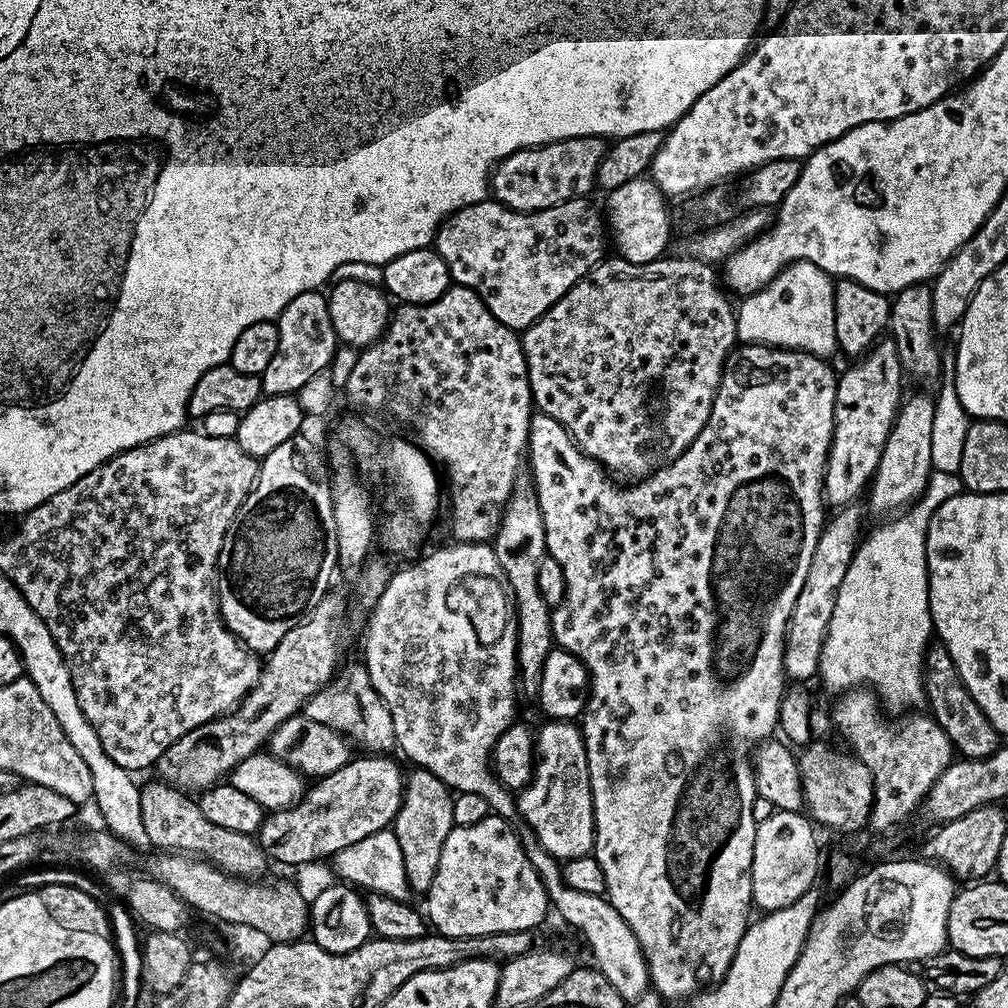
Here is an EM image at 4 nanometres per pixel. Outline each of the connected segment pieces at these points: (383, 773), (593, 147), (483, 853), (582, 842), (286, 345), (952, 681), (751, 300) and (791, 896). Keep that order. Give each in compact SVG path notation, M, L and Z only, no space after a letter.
M360 754L360 757L349 759L346 766L342 766L342 770L334 770L334 774L329 776L319 777L315 781L316 784L305 791L304 796L296 804L292 804L288 808L280 808L276 812L268 812L264 817L264 821L260 824L260 830L258 833L258 843L260 849L268 857L269 861L275 862L276 860L280 864L308 864L311 860L324 860L336 855L338 850L346 850L346 846L354 846L354 842L362 842L362 838L370 838L370 834L378 834L385 831L395 821L398 810L400 809L400 803L404 797L404 778L406 775L405 769L400 769L400 764L396 760L391 760L393 757L388 754Z
M579 136L555 140L553 144L540 144L537 148L523 148L496 163L490 181L491 195L501 204L519 212L541 212L567 200L587 197L588 191L596 188L598 166L602 162L605 151L606 140L603 136Z
M490 814L482 822L470 826L455 825L446 842L442 842L442 858L438 858L438 874L426 894L426 920L441 936L466 938L499 932L532 932L550 915L546 890L527 857L525 841L516 837L513 825L501 816Z
M548 720L540 732L538 728L534 739L538 763L532 781L519 789L519 815L532 827L536 843L553 859L563 862L589 855L596 842L596 831L584 733L567 720Z
M320 290L298 294L298 298L294 298L280 311L275 323L278 326L278 354L274 354L270 366L266 366L266 370L260 375L260 384L264 388L264 396L290 396L299 393L300 388L306 386L306 382L310 382L310 378L314 378L314 374L329 371L328 363L336 356L338 341L334 322L330 322L327 295Z
M939 642L929 643L928 652L924 656L924 698L932 719L938 722L938 726L942 726L953 749L963 759L981 760L1000 749L1000 733L986 718L978 702L974 702L972 695L965 690L958 666L954 658L950 658L950 650L946 650L946 646Z
M810 260L789 263L765 288L745 295L738 304L736 339L745 344L794 348L828 358L837 351L834 334L834 280Z
M773 811L770 818L759 821L752 863L752 900L761 911L769 912L792 905L815 885L818 872L818 844L811 819L800 812Z

